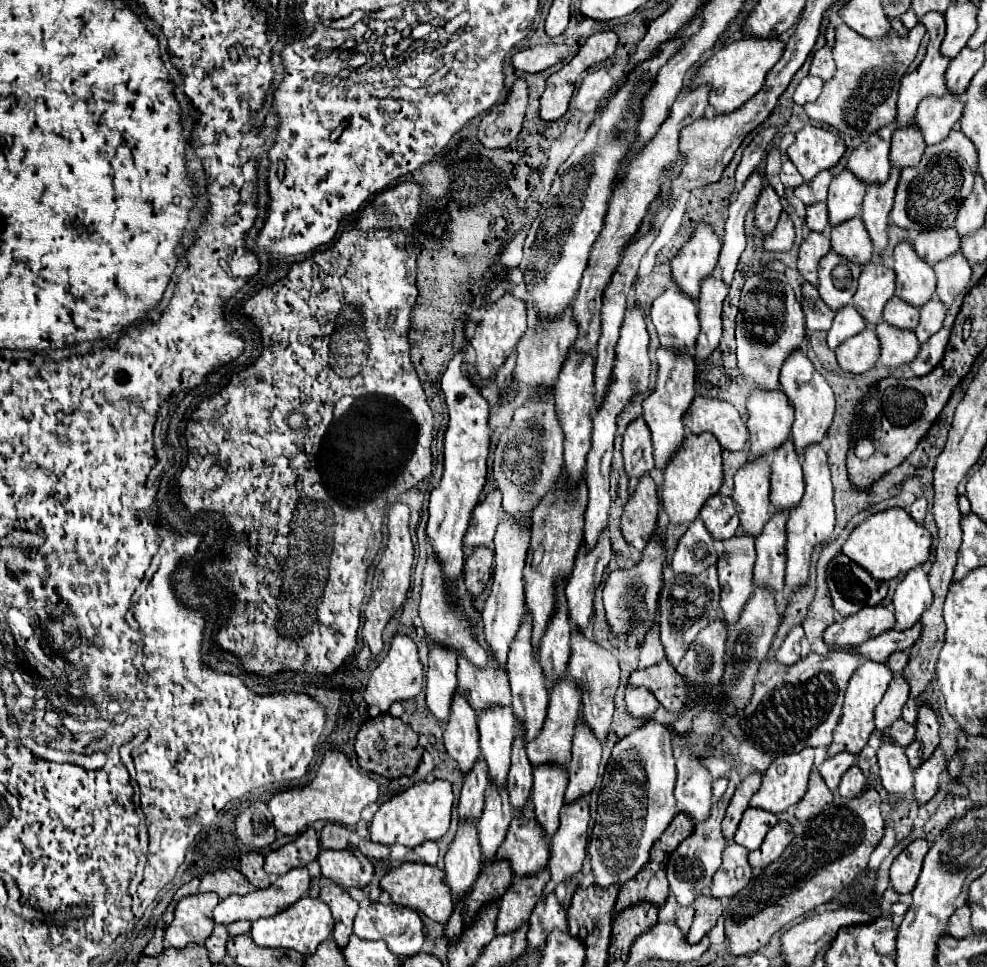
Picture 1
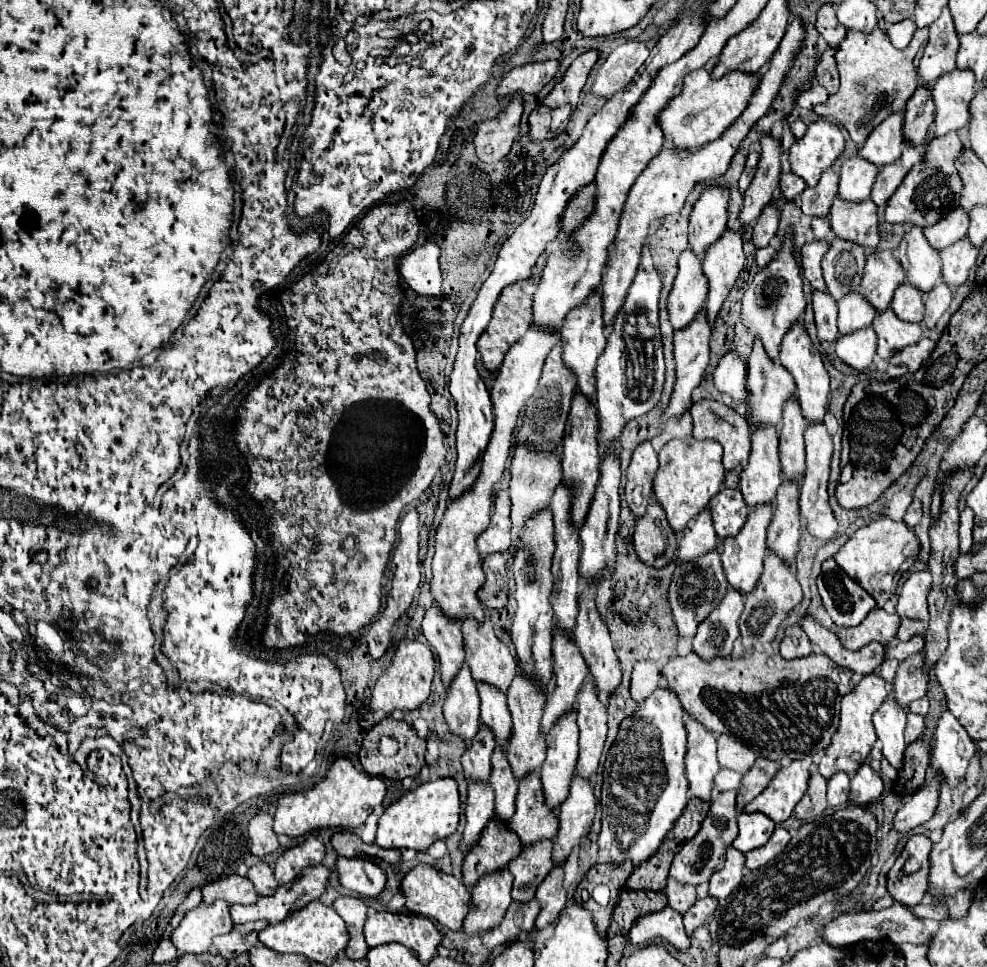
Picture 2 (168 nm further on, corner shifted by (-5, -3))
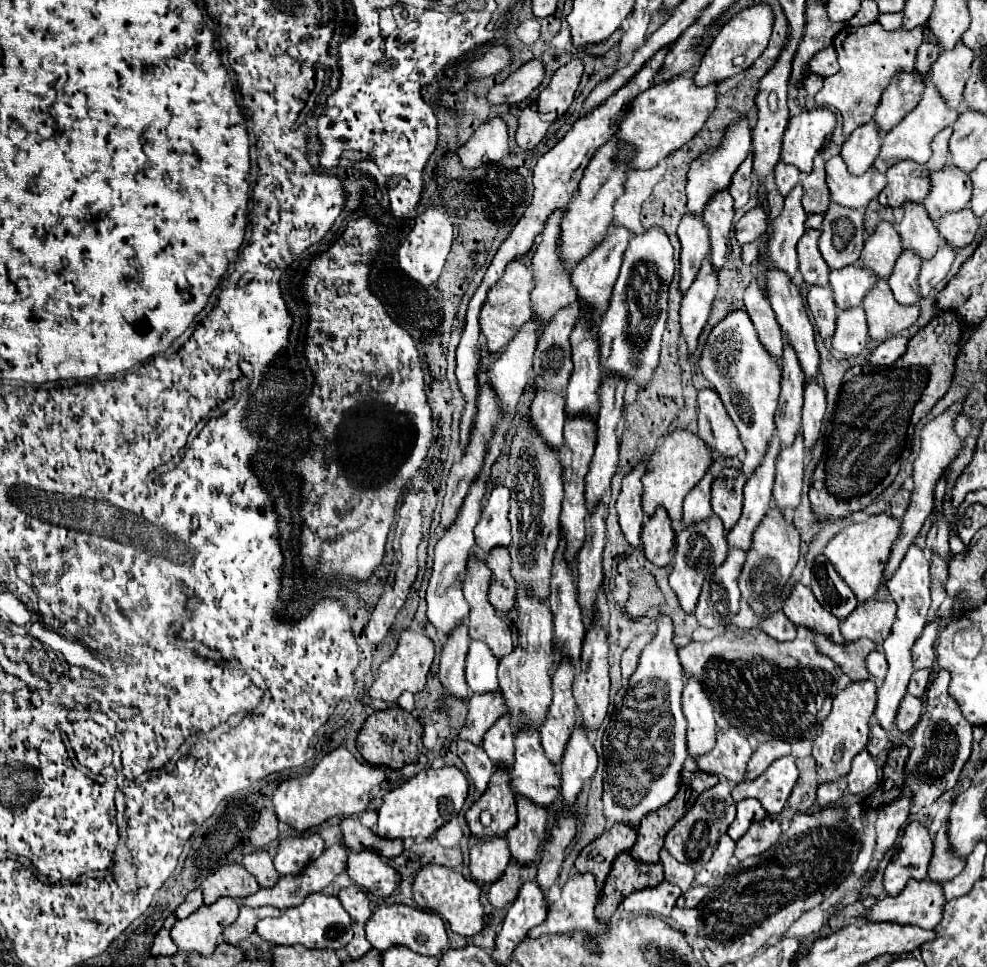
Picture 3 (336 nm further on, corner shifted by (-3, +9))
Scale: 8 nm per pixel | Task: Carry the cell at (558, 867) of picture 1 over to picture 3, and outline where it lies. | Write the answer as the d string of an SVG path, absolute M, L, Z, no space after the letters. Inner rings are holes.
M577 724L561 760L561 796L567 804L573 804L577 800L577 794L581 792L585 780L593 778L595 770L595 746L587 738L587 730L583 730L583 726Z

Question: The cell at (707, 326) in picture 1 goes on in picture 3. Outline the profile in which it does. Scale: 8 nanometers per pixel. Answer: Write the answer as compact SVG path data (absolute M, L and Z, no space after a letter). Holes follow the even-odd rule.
M723 190L723 194L715 194L715 198L707 202L703 222L709 230L709 240L711 240L709 258L713 266L719 270L729 254L729 238L733 226L733 198L727 190Z

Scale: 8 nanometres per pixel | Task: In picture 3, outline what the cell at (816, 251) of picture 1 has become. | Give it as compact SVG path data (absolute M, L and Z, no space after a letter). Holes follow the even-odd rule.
M807 230L805 236L797 244L799 252L799 270L807 284L815 286L827 286L829 284L829 266L825 264L817 240L821 236L821 230Z

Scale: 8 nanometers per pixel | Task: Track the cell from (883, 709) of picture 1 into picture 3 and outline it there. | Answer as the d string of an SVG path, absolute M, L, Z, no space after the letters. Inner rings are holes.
M929 622L921 634L921 638L913 646L913 664L915 670L919 668L933 668L935 662L935 640L937 640L939 624Z

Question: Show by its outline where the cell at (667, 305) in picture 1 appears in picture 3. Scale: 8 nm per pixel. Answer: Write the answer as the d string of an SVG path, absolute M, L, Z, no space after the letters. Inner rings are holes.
M693 214L681 218L677 234L681 240L681 292L687 292L709 252L709 234L703 226L703 218L695 218Z

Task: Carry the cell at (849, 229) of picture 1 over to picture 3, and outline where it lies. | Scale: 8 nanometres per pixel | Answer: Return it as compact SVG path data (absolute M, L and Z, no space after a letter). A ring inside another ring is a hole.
M833 156L825 162L827 184L831 190L831 200L847 208L863 210L867 204L879 196L887 186L885 174L879 174L875 168L867 170L863 176L855 176L847 170L841 156Z

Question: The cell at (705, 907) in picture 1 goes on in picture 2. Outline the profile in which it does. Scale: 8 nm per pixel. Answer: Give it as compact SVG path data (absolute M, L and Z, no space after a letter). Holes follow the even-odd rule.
M699 898L699 900L687 910L687 914L683 916L687 934L691 936L697 928L705 926L705 924L707 924L707 918L713 916L713 912L717 910L717 906L719 906L719 902L717 902L715 898Z

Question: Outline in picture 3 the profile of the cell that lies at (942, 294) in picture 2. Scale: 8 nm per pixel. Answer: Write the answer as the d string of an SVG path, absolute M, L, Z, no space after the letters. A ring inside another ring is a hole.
M945 242L945 244L941 244L941 248L937 250L937 254L933 258L923 262L923 268L919 274L919 286L921 286L923 296L927 296L931 292L931 288L935 288L947 276L953 260L955 260L955 250L951 250L951 246L947 246L947 242Z

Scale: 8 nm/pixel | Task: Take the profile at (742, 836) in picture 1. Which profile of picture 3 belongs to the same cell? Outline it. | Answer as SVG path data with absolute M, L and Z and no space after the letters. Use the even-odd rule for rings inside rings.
M745 798L745 800L739 800L737 802L737 816L733 820L733 824L729 826L727 834L737 842L751 826L751 822L759 822L765 818L765 810L761 806L761 802L757 802L755 798Z

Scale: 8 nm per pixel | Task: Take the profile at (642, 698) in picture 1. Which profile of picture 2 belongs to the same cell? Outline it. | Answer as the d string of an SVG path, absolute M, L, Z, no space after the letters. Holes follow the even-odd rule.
M651 660L637 662L631 676L631 698L635 702L643 702L649 694L653 694L657 686L659 686L659 668L655 666L655 662Z

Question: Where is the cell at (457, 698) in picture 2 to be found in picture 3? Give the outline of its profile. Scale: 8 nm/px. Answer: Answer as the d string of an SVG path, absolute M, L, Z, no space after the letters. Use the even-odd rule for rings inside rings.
M457 626L445 640L441 650L441 666L439 676L443 686L457 698L467 700L469 688L465 682L465 658L469 648L469 634L467 626Z

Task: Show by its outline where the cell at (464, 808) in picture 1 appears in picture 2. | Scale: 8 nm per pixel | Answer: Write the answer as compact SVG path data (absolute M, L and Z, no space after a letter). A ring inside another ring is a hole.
M481 726L477 736L471 742L471 748L461 756L461 764L465 770L465 776L475 782L487 782L491 774L491 756L497 742L487 726Z

